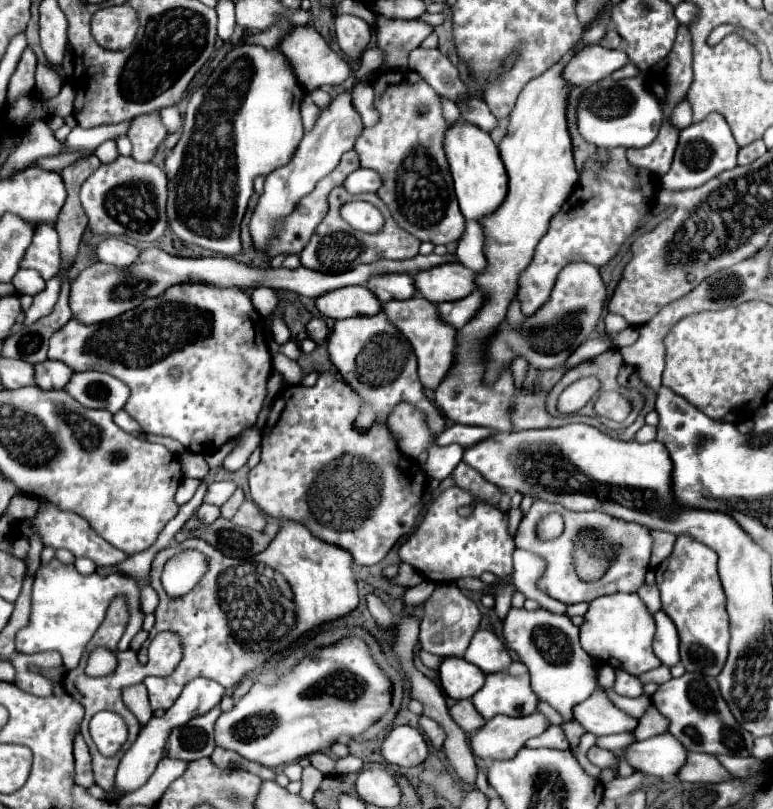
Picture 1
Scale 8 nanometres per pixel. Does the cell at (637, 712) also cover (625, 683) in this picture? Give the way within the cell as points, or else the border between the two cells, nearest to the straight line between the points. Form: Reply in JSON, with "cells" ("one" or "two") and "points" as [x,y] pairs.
{"cells":"two","points":[[613,688],[614,691],[618,695],[621,695],[622,697],[638,698],[645,694]]}

